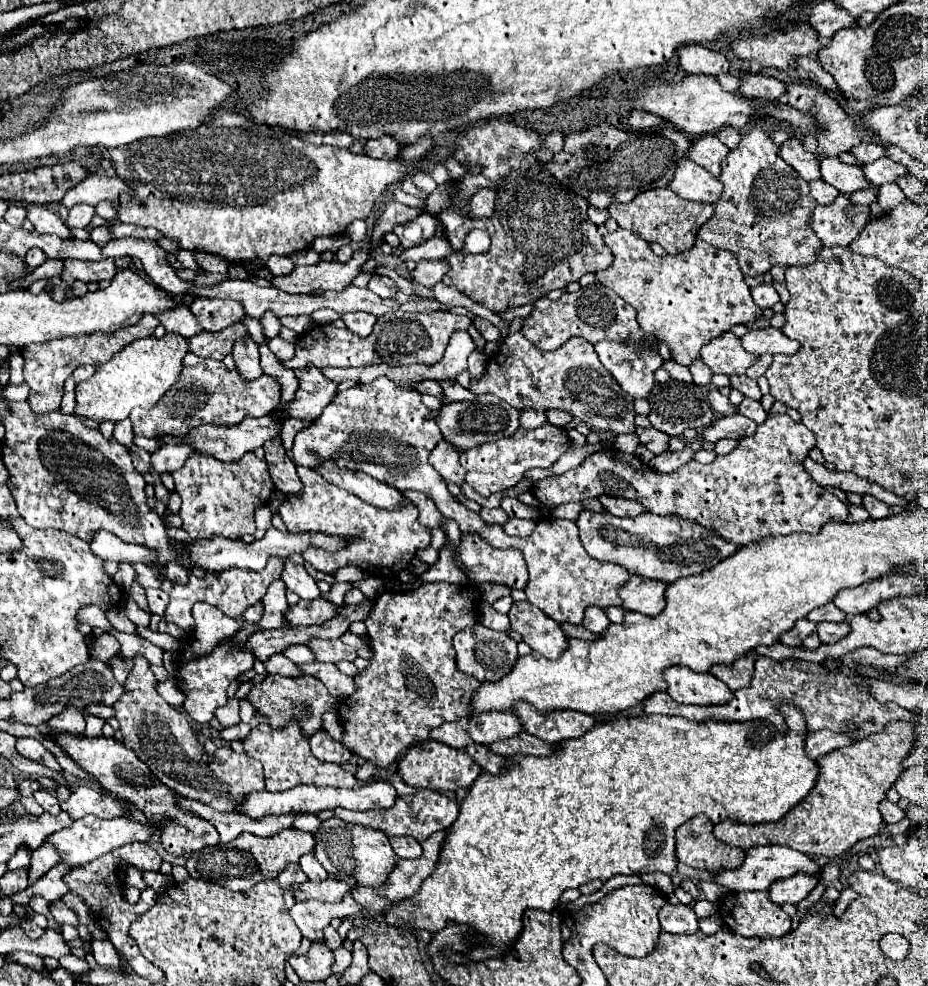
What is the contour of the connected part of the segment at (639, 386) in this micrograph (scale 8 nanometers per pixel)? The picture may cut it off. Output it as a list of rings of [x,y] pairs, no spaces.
[[[608,340],[598,342],[594,348],[600,362],[624,392],[628,392],[632,398],[646,398],[650,394],[654,386],[654,370],[662,366],[660,354],[636,354],[630,346]]]

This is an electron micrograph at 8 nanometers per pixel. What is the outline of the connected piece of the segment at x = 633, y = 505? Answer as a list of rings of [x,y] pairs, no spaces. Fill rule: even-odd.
[[[600,496],[598,500],[612,516],[632,516],[634,518],[634,516],[640,516],[646,512],[638,500],[610,500],[606,496]]]

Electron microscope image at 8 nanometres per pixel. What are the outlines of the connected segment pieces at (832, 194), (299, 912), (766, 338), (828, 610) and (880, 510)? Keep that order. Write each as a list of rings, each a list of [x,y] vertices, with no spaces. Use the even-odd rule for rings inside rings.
[[[816,180],[816,182],[810,182],[810,196],[818,204],[832,204],[838,196],[838,190],[834,186],[826,184],[824,180]]]
[[[352,894],[344,896],[338,904],[324,904],[324,902],[296,902],[288,914],[300,928],[302,936],[310,942],[322,940],[322,930],[330,924],[334,916],[346,918],[346,916],[358,916],[362,908],[358,908],[358,902],[352,898]]]
[[[768,328],[768,330],[748,330],[742,336],[742,346],[752,354],[796,354],[800,344],[796,340],[790,340],[782,334],[782,330]]]
[[[828,602],[820,608],[816,608],[814,612],[810,612],[808,620],[812,620],[812,622],[824,622],[824,620],[828,620],[828,622],[846,622],[848,616],[842,610],[838,610],[832,602]]]
[[[862,496],[862,500],[864,500],[862,504],[864,504],[866,512],[870,514],[870,518],[888,518],[890,514],[894,514],[894,510],[888,504],[876,500],[874,496]]]

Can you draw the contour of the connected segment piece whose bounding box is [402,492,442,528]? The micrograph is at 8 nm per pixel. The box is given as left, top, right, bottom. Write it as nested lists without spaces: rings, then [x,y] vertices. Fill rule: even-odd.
[[[402,492],[410,502],[416,504],[420,516],[418,522],[426,528],[440,528],[442,524],[442,516],[438,512],[438,508],[434,506],[434,502],[430,502],[428,496],[422,496],[422,492]]]

